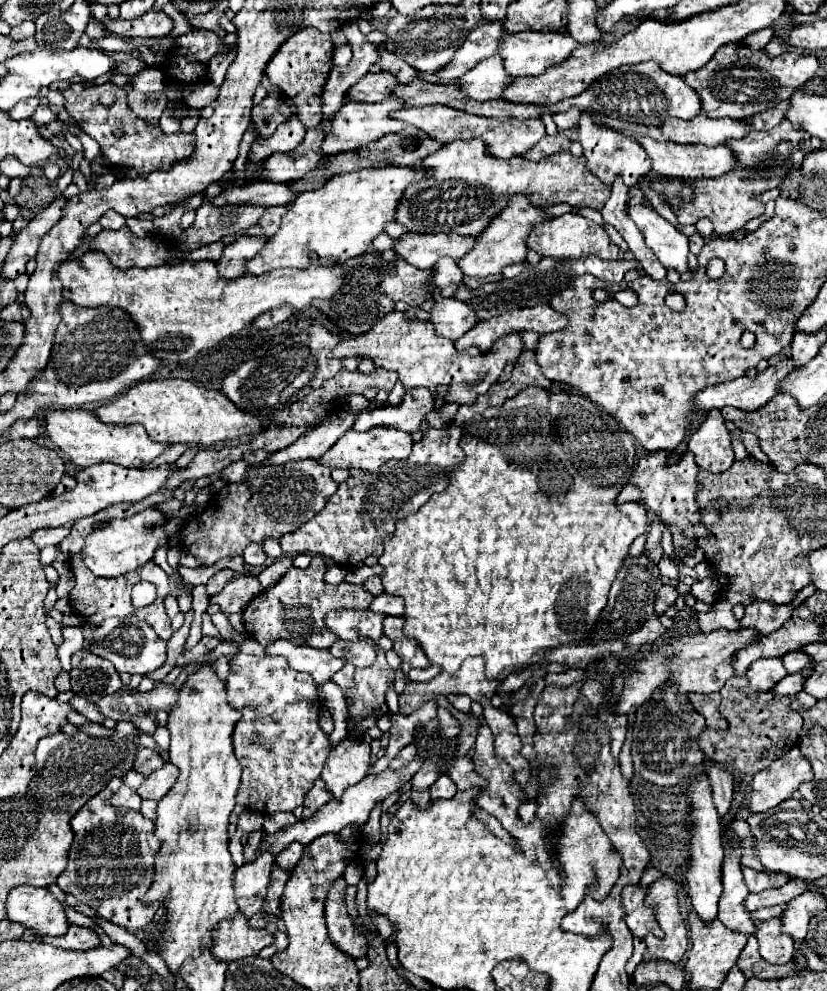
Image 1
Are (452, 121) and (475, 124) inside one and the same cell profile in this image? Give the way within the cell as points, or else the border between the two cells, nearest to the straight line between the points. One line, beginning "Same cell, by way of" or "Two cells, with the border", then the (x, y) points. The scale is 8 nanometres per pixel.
Same cell, by way of (463, 121)

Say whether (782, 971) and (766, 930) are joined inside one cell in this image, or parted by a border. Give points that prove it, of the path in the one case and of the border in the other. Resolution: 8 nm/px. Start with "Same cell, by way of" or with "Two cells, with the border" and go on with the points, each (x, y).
Two cells, with the border (754, 935), (757, 938), (759, 953), (764, 962), (779, 966), (786, 965), (794, 960)

